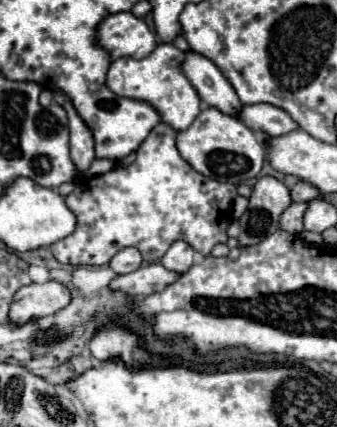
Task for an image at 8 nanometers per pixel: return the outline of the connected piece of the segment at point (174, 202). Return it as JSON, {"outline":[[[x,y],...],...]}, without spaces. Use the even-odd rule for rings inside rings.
{"outline":[[[158,124],[136,150],[132,164],[116,166],[102,176],[90,176],[76,184],[74,192],[66,196],[68,208],[78,218],[76,230],[52,244],[50,250],[58,262],[72,266],[108,264],[126,246],[138,248],[146,262],[158,262],[176,240],[208,256],[216,244],[228,240],[226,230],[232,222],[234,198],[234,184],[222,184],[194,172],[178,156],[176,132]]]}

